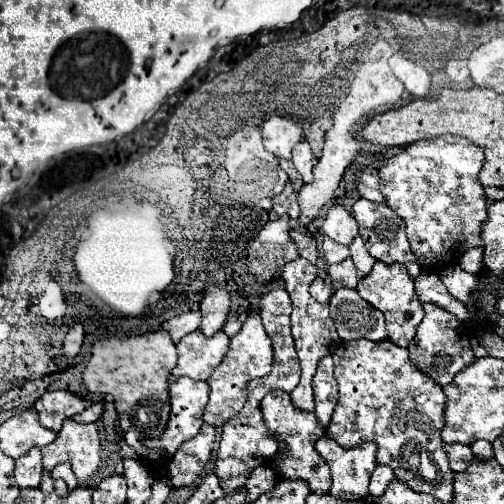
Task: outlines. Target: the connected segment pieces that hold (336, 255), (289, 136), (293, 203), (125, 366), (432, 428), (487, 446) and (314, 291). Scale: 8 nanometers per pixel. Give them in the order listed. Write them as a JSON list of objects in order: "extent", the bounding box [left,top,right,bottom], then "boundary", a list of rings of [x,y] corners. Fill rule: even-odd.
[{"extent":[321,237,349,263],"boundary":[[[323,237],[321,247],[323,247],[323,257],[325,257],[327,263],[341,263],[343,259],[349,257],[349,247],[341,245],[341,243],[335,243],[329,237]]]},{"extent":[261,117,303,159],"boundary":[[[271,117],[263,123],[261,129],[265,139],[265,149],[283,159],[291,159],[291,151],[295,143],[303,139],[301,125],[287,117]]]},{"extent":[273,183,299,217],"boundary":[[[291,183],[285,185],[285,189],[273,197],[273,211],[281,217],[281,215],[289,215],[289,217],[299,217],[299,205],[297,205],[297,193],[293,191]]]},{"extent":[83,329,177,463],"boundary":[[[159,329],[153,333],[125,337],[125,339],[103,339],[95,341],[91,359],[83,373],[83,383],[93,393],[109,393],[113,395],[117,415],[119,415],[119,429],[127,441],[135,449],[135,453],[151,463],[163,457],[161,449],[147,449],[143,441],[147,437],[163,435],[169,423],[169,377],[171,371],[177,367],[177,349],[171,341],[169,333]]]},{"extent":[327,339,455,501],"boundary":[[[357,339],[357,341],[341,343],[341,347],[337,347],[337,351],[333,353],[333,363],[335,363],[335,379],[339,385],[339,401],[333,411],[331,423],[327,427],[329,437],[343,447],[355,447],[361,441],[375,441],[379,447],[377,463],[389,465],[399,481],[407,483],[417,493],[429,493],[439,501],[451,501],[455,493],[453,493],[453,471],[449,469],[447,455],[443,449],[443,439],[441,439],[443,407],[445,407],[445,393],[441,385],[429,379],[429,375],[417,371],[417,367],[409,359],[409,351],[393,345],[391,341],[375,343],[369,339]],[[421,451],[427,453],[429,461],[435,467],[431,477],[423,477],[419,473]]]},{"extent":[471,441,493,459],"boundary":[[[475,441],[475,443],[471,445],[471,449],[473,449],[473,453],[475,453],[477,459],[491,459],[491,457],[493,457],[491,443],[487,443],[487,441]]]},{"extent":[311,279,333,303],"boundary":[[[315,279],[315,281],[311,283],[311,297],[313,297],[315,301],[327,303],[331,295],[333,295],[333,289],[331,289],[329,285],[325,285],[323,279]]]}]

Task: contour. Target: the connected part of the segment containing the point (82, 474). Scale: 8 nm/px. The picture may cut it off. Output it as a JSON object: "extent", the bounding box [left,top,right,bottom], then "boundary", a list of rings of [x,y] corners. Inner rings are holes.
{"extent":[41,419,103,485],"boundary":[[[67,419],[57,433],[57,439],[41,449],[43,469],[53,471],[61,463],[71,463],[79,485],[87,485],[101,469],[103,443],[95,423],[83,425]]]}

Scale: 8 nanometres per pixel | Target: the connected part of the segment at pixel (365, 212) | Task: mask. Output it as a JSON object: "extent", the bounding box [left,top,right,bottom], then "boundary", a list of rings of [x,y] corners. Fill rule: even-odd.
{"extent":[353,199,421,279],"boundary":[[[357,199],[353,205],[353,217],[359,223],[359,235],[365,239],[367,249],[375,259],[385,261],[385,263],[393,263],[393,261],[403,263],[409,269],[409,275],[413,279],[417,279],[417,275],[421,273],[421,265],[415,259],[413,251],[409,247],[409,241],[405,237],[405,223],[395,211],[391,211],[387,205],[377,205],[367,199]]]}

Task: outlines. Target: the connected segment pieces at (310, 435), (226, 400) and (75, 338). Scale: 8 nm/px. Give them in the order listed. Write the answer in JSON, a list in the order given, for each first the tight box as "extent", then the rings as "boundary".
[{"extent":[261,391,329,493],"boundary":[[[271,391],[269,395],[265,395],[261,403],[261,411],[263,411],[265,423],[269,431],[273,433],[273,437],[277,441],[283,439],[287,443],[287,455],[285,459],[277,463],[277,469],[281,469],[281,477],[305,479],[313,493],[327,493],[329,491],[329,467],[325,467],[321,455],[317,455],[313,447],[313,443],[321,435],[325,435],[325,429],[317,425],[317,417],[313,413],[303,413],[303,411],[299,413],[291,403],[289,393],[283,393],[283,391]]]},{"extent":[203,313,273,427],"boundary":[[[249,313],[245,323],[243,323],[243,329],[231,339],[231,345],[229,345],[229,351],[227,351],[225,359],[221,361],[221,365],[209,377],[211,395],[209,395],[209,403],[205,407],[203,421],[213,425],[213,427],[221,427],[229,419],[233,419],[243,409],[243,405],[247,401],[249,381],[257,379],[257,377],[265,377],[271,371],[271,365],[273,365],[271,339],[267,337],[267,333],[263,329],[259,313]]]},{"extent":[63,323,83,357],"boundary":[[[77,323],[75,327],[71,327],[71,331],[65,335],[65,341],[63,341],[63,353],[65,357],[77,357],[79,355],[79,349],[81,349],[81,343],[83,343],[83,327]]]}]

